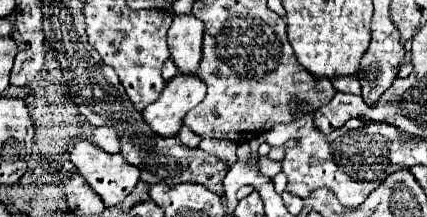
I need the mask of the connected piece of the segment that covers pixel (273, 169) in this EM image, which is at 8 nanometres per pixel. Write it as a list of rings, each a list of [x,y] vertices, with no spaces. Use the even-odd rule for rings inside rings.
[[[267,157],[259,159],[259,173],[263,173],[265,177],[275,177],[281,171],[281,165],[275,161],[269,161]]]

